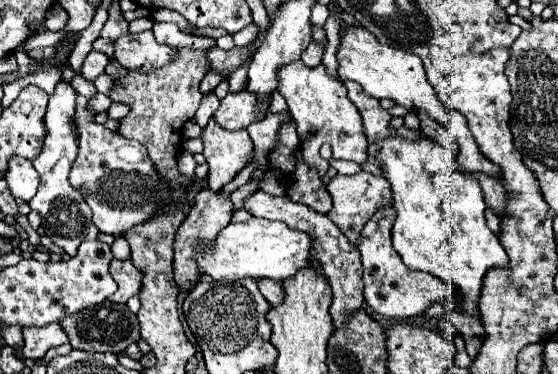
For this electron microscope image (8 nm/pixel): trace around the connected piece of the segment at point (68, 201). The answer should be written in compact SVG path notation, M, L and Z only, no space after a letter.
M61 80L49 98L45 114L45 138L39 154L33 160L35 170L41 174L41 182L37 194L29 200L29 206L35 208L43 218L41 226L45 234L71 256L75 256L77 246L83 240L93 240L101 234L99 228L95 228L95 224L91 222L89 206L83 202L81 194L69 184L69 172L77 156L77 132L71 126L75 114L75 96L77 96L75 88L69 82Z

